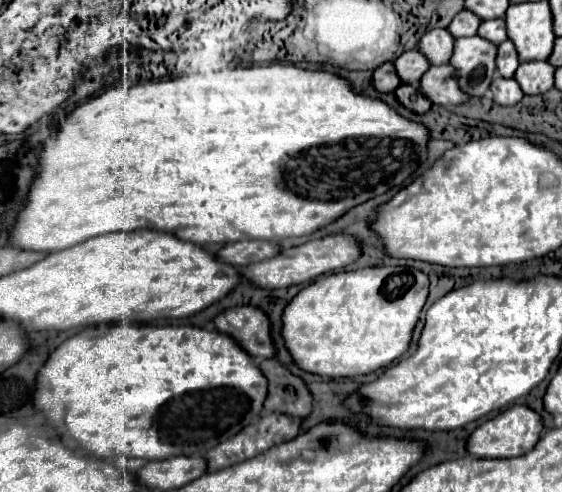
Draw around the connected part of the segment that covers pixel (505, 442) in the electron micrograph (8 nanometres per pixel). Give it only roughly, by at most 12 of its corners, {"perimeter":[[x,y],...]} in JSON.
{"perimeter":[[524,404],[478,426],[468,438],[478,458],[530,452],[544,430]]}

